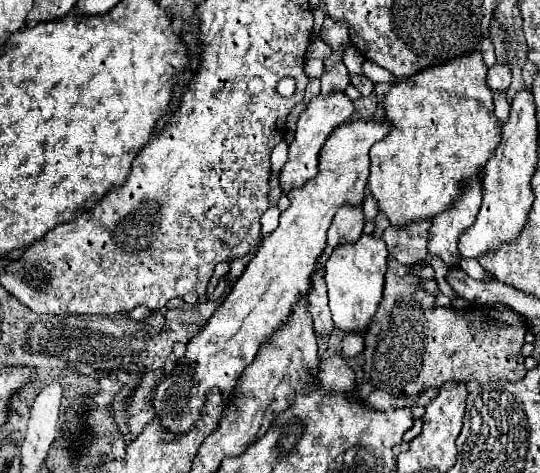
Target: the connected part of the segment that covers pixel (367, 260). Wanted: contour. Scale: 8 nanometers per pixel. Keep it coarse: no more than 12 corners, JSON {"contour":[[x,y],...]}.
{"contour":[[361,235],[325,263],[335,327],[365,333],[383,299],[387,247]]}

